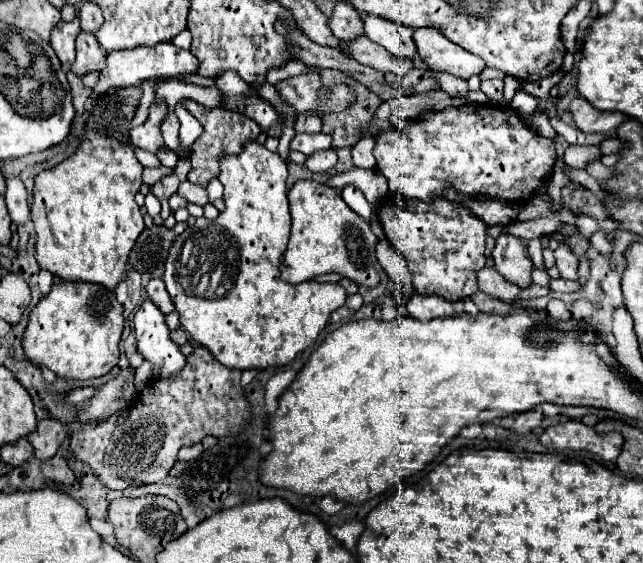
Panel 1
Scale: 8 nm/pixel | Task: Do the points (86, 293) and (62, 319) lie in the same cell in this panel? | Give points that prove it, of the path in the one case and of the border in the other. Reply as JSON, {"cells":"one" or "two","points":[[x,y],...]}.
{"cells":"one","points":[[73,306]]}

